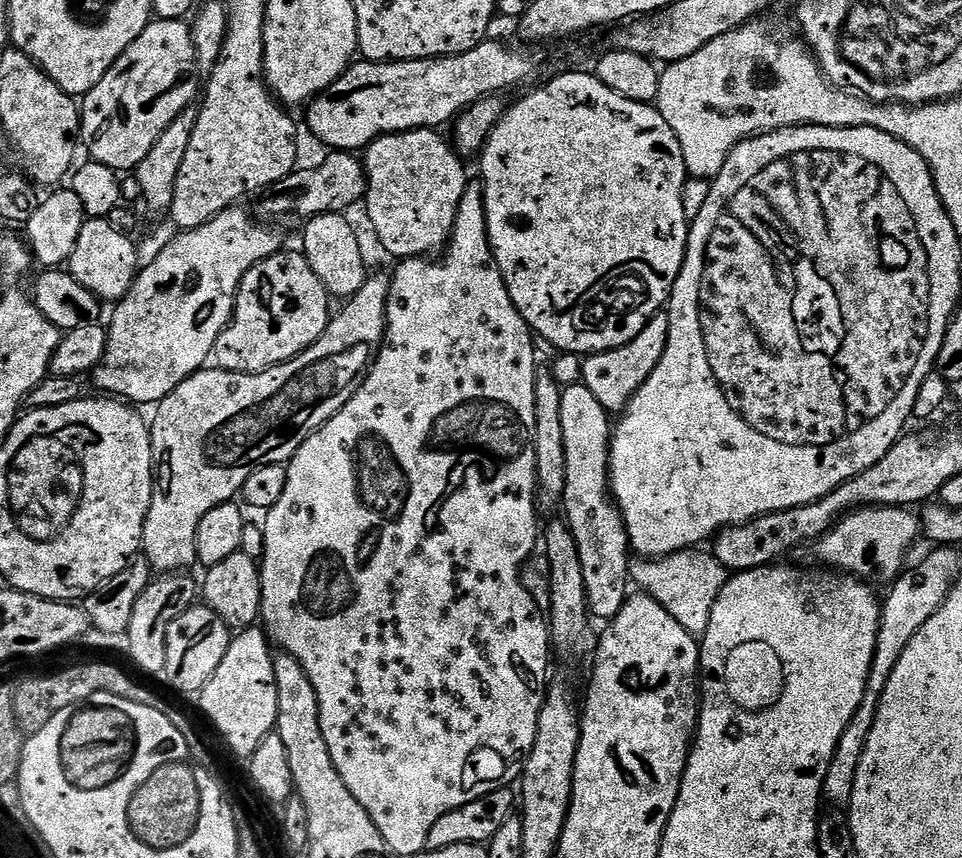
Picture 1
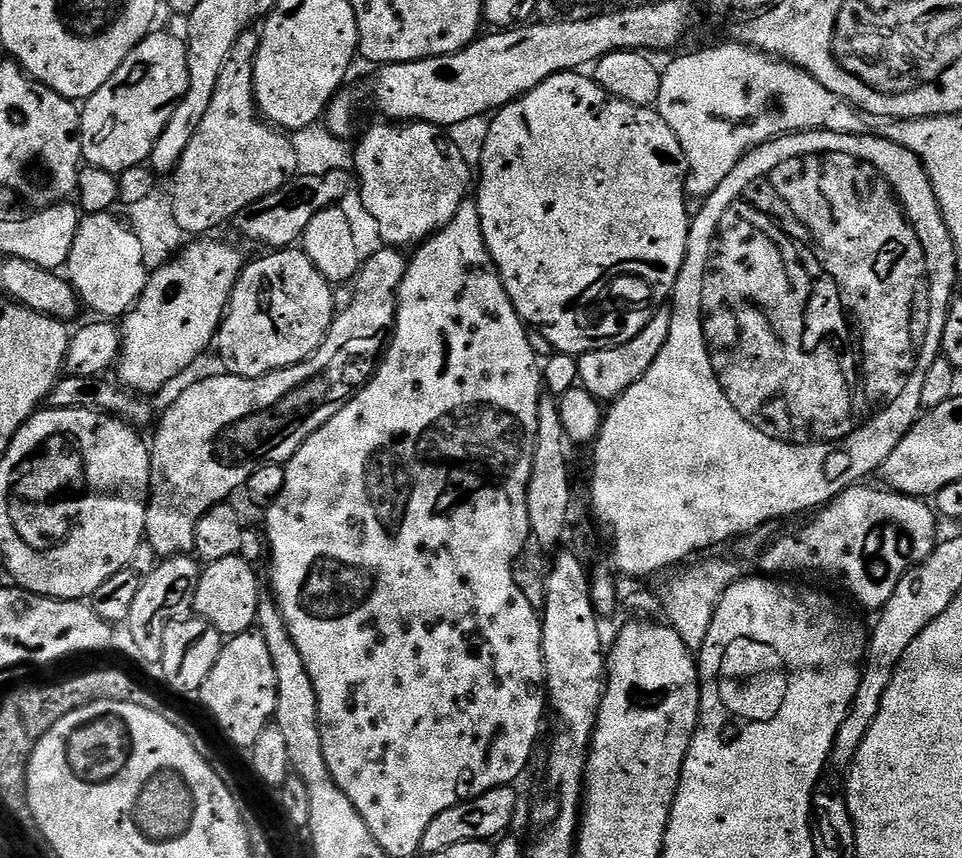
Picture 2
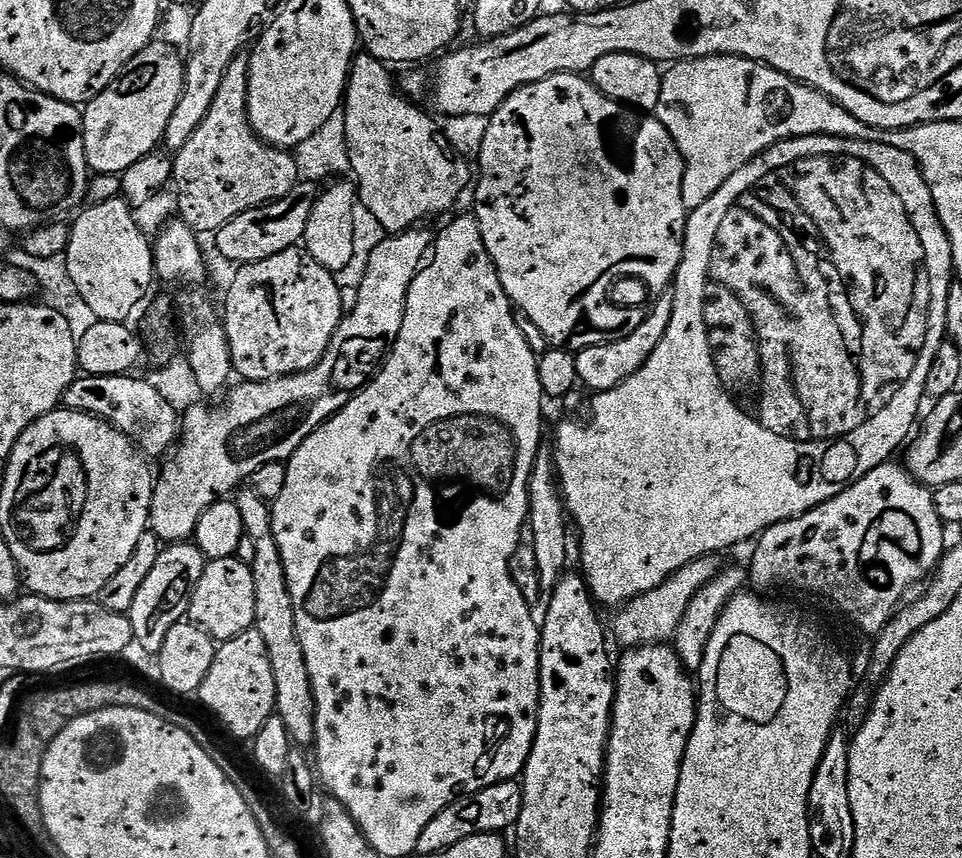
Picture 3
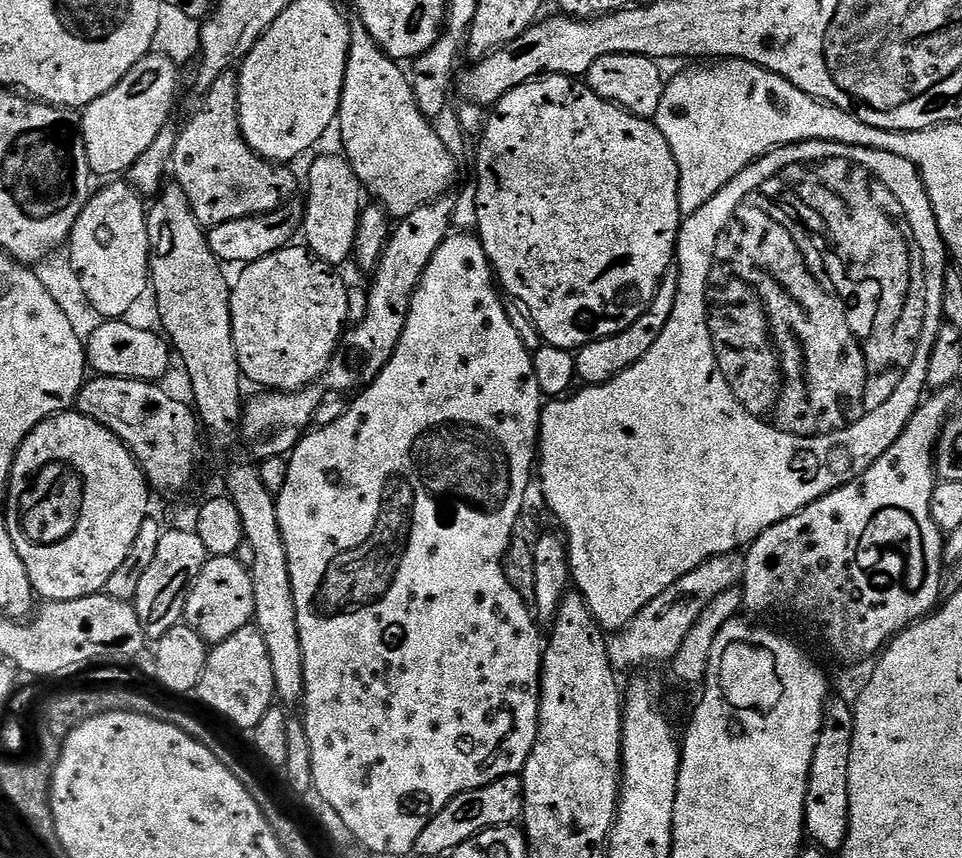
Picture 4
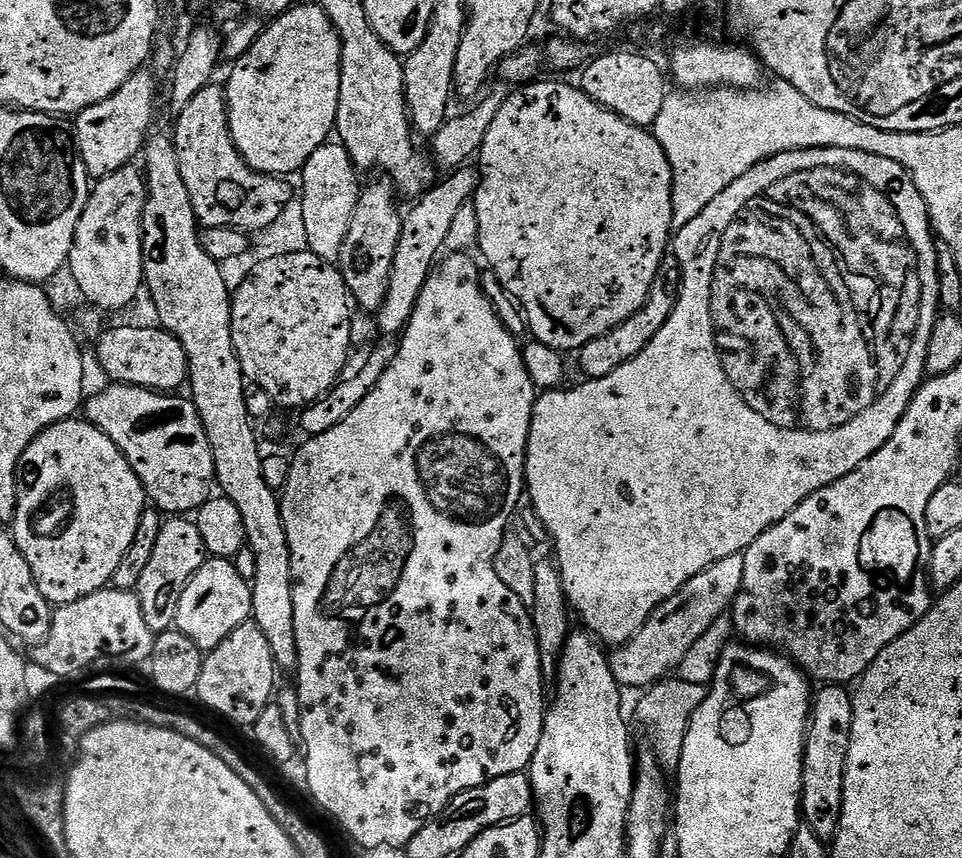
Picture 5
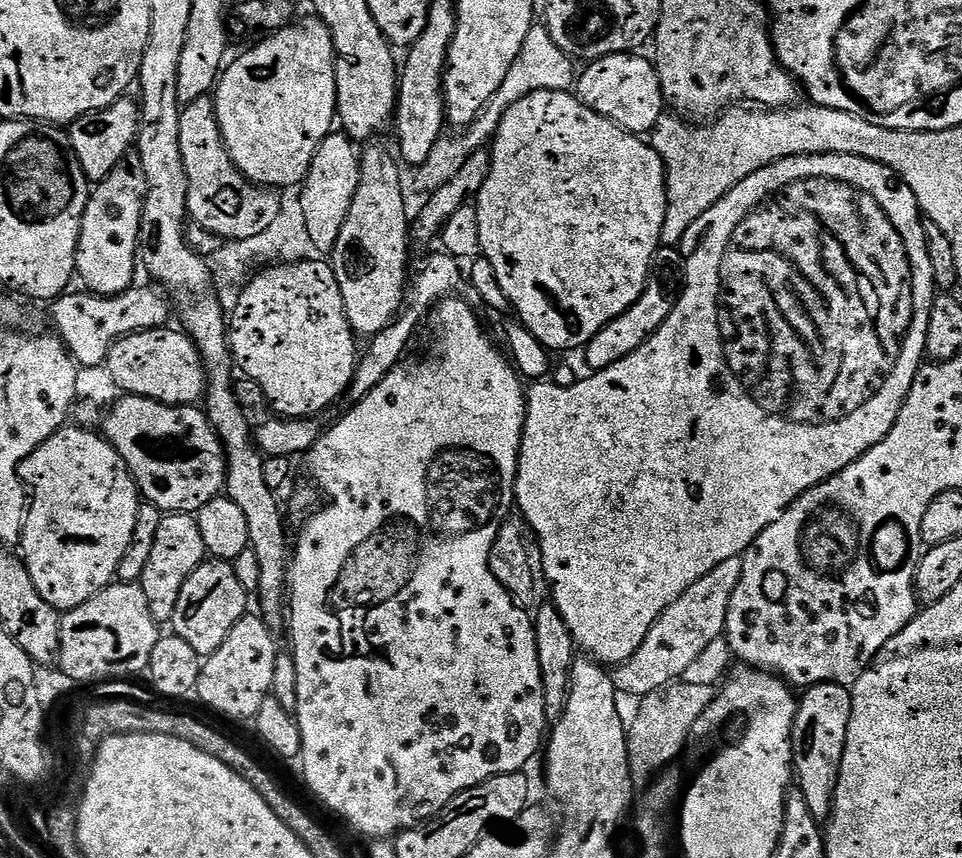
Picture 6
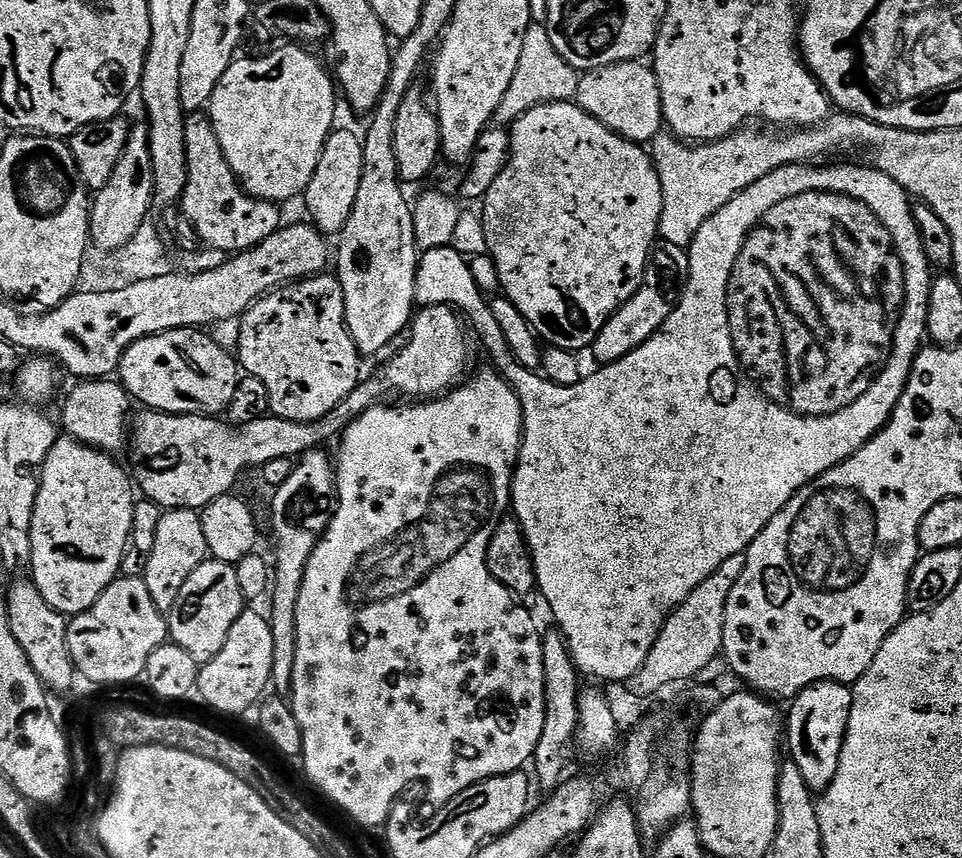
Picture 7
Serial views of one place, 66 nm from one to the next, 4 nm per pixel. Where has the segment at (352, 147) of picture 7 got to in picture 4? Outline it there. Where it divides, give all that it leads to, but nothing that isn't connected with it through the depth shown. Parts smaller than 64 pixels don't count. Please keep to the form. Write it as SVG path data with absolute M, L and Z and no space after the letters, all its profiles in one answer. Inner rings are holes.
M343 155L320 156L308 168L308 200L304 204L302 221L303 243L318 260L329 266L349 263L356 247L356 231L362 211L362 189Z

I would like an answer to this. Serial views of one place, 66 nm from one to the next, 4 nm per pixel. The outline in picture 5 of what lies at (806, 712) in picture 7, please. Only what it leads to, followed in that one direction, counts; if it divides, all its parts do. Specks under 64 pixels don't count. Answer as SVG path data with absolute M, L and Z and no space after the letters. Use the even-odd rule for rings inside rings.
M824 686L810 704L808 736L804 739L804 785L800 795L803 823L818 838L828 842L836 835L842 818L846 754L850 750L850 730L854 722L852 692L844 686Z

